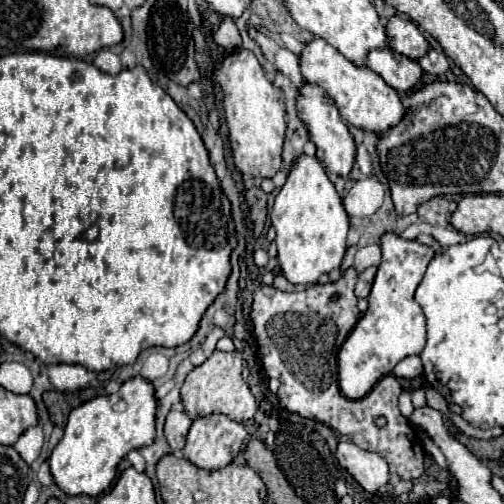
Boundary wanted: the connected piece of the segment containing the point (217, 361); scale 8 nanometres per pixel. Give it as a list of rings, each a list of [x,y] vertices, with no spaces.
[[[213,351],[213,355],[199,367],[195,367],[187,377],[181,387],[181,401],[185,407],[185,413],[191,419],[201,419],[211,413],[223,413],[231,417],[233,421],[247,421],[255,415],[257,403],[255,397],[251,395],[247,383],[241,377],[243,369],[243,359],[237,351],[233,353],[223,353],[223,351]]]

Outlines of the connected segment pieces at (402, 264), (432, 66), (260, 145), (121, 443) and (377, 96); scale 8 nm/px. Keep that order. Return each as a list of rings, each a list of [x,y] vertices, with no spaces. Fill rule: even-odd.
[[[391,231],[381,235],[379,247],[381,265],[371,287],[369,309],[339,351],[339,387],[347,399],[365,397],[379,379],[395,369],[401,359],[419,355],[425,345],[425,317],[413,295],[429,261],[435,257],[435,249],[415,239],[403,239]]]
[[[429,49],[427,57],[419,59],[419,65],[423,67],[425,73],[429,73],[431,77],[437,77],[437,79],[441,79],[441,77],[445,77],[449,73],[447,57],[445,57],[443,51],[437,51],[437,49]]]
[[[247,49],[229,53],[223,59],[219,71],[215,71],[213,81],[217,81],[223,89],[225,119],[237,169],[259,179],[273,177],[281,169],[283,137],[287,129],[283,91],[267,81],[257,57]]]
[[[133,377],[121,385],[115,395],[95,397],[69,413],[65,435],[49,455],[49,471],[55,485],[67,495],[99,497],[117,475],[119,461],[131,451],[145,447],[155,437],[157,401],[153,385],[143,377]]]
[[[315,37],[309,45],[305,45],[301,53],[301,75],[307,83],[315,83],[327,89],[329,97],[335,99],[335,105],[341,117],[345,117],[357,129],[379,135],[395,127],[407,113],[407,109],[401,103],[399,93],[393,87],[389,87],[377,73],[373,73],[367,67],[363,69],[355,67],[335,47],[331,47],[319,37]]]

